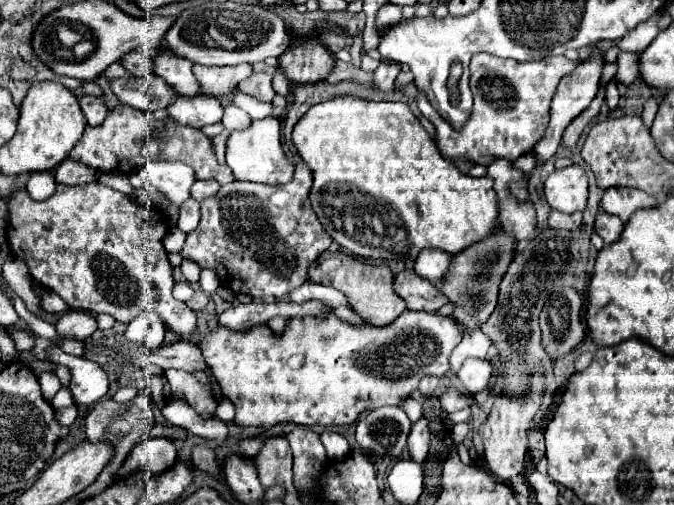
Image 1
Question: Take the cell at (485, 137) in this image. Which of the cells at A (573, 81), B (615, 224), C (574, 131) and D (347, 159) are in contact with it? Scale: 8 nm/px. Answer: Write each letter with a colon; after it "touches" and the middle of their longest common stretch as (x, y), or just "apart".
A: touches (550, 104)
B: apart
C: apart
D: touches (440, 152)

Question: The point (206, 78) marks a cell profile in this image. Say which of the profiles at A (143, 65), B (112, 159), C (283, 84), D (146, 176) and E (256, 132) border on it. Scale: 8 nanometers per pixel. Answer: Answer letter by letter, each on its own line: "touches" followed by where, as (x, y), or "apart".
A: apart
B: apart
C: apart
D: apart
E: apart

